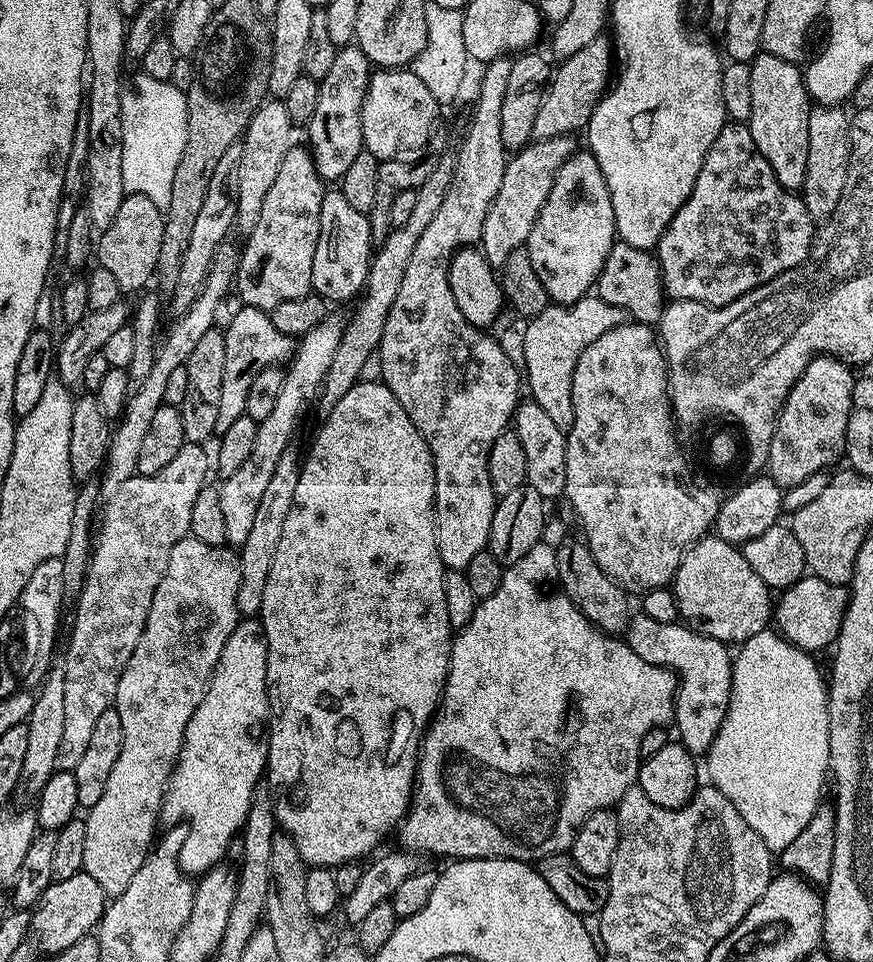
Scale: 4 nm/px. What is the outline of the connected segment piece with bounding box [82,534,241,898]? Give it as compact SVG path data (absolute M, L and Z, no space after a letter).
M191 534L170 550L168 569L154 592L142 638L138 638L138 646L134 646L134 654L130 654L130 662L118 678L114 707L118 718L122 718L122 750L118 753L118 762L114 762L114 770L110 770L102 798L98 798L83 817L86 826L86 846L82 857L84 872L102 886L105 897L118 897L126 886L130 886L130 878L138 874L142 862L154 847L158 836L156 823L162 820L164 796L180 760L184 731L208 690L222 646L226 646L226 638L241 619L238 610L240 561L228 551L227 547L206 546L206 542Z

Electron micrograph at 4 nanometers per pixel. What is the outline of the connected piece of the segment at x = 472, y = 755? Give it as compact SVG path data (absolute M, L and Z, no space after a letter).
M547 542L536 544L530 554L526 554L522 558L518 558L518 562L507 565L504 569L504 577L498 586L498 590L494 590L494 594L483 597L477 603L474 610L474 618L470 618L470 622L465 628L459 629L452 638L452 653L450 654L450 662L448 663L448 677L444 683L444 693L440 695L440 707L436 710L436 715L432 717L426 731L423 733L420 747L418 749L418 759L416 762L416 782L412 789L412 803L408 805L408 813L404 816L402 823L399 825L400 840L405 849L413 854L421 854L425 852L428 856L452 856L456 860L487 860L495 858L497 860L523 860L525 862L535 862L541 860L544 856L549 856L555 852L567 853L572 847L574 838L578 834L578 830L582 826L582 822L586 822L586 818L590 814L594 814L603 808L612 808L619 804L622 794L626 794L626 790L630 790L637 783L640 775L640 766L642 757L640 747L642 746L642 737L646 735L646 730L651 728L664 728L671 725L674 720L676 711L676 689L678 681L675 672L669 668L663 668L657 664L646 662L646 658L638 658L638 654L634 654L634 650L627 644L622 644L618 638L605 634L589 622L578 609L576 604L569 596L564 593L564 589L560 587L556 578L556 548L548 545Z

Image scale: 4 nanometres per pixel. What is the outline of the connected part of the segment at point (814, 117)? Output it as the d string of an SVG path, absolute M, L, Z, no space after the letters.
M816 106L808 113L810 146L806 160L806 178L802 189L804 205L808 207L813 221L831 221L836 215L836 203L844 197L848 177L848 163L852 157L850 120L844 117L843 109L836 106Z

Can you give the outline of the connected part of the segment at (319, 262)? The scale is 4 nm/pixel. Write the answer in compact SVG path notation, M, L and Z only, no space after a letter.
M338 190L325 191L318 230L318 246L314 250L312 292L326 301L353 301L364 291L374 255L372 224L369 213L354 210Z

